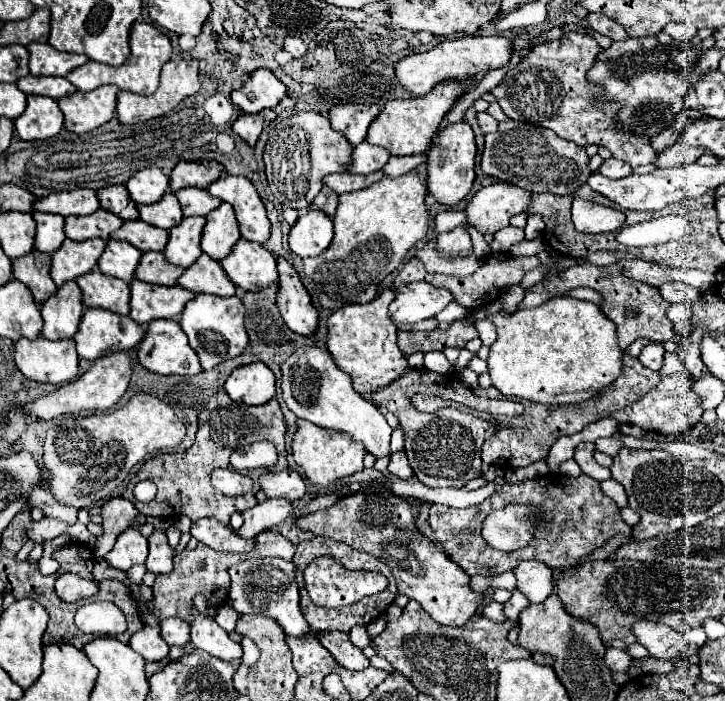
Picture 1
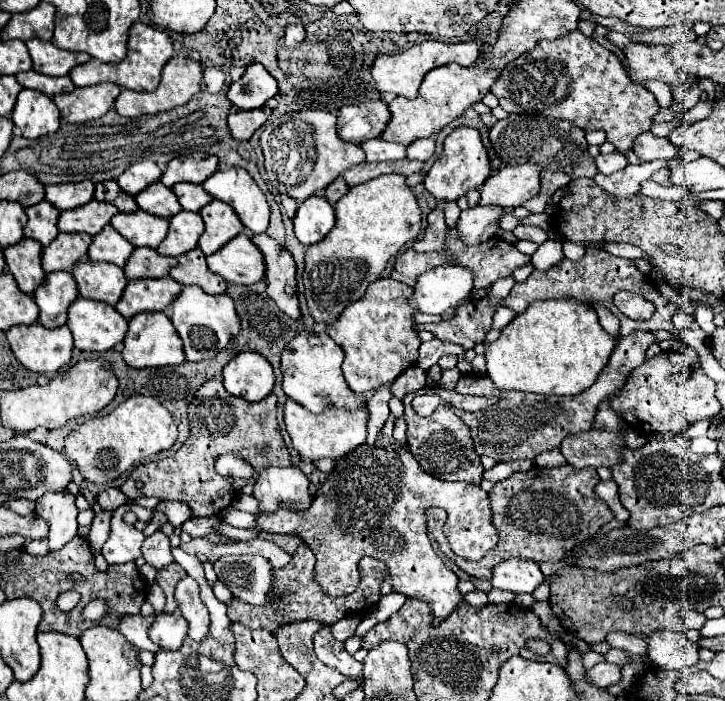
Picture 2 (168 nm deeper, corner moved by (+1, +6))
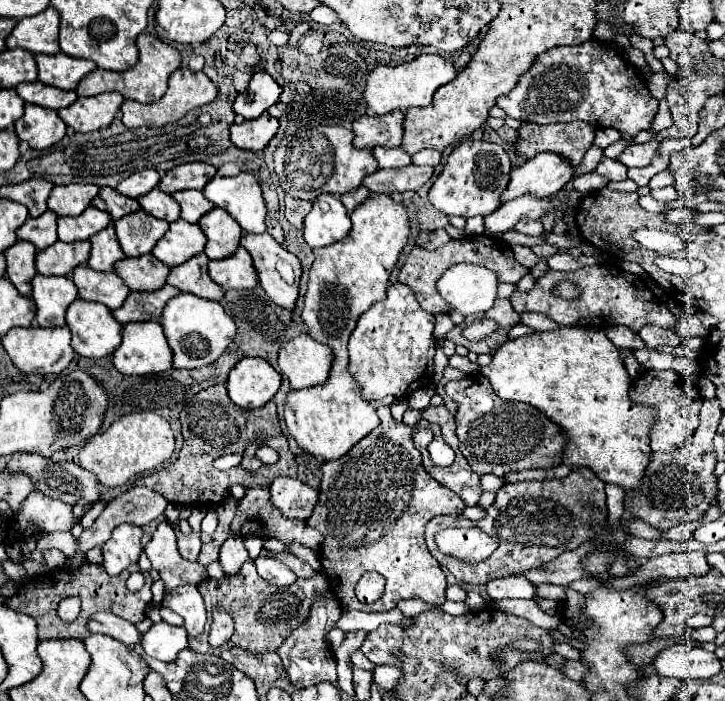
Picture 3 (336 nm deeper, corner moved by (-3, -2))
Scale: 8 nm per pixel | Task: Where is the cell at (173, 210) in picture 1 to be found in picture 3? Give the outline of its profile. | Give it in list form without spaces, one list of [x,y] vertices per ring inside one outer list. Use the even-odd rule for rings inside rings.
[[[154,187],[146,195],[140,195],[138,203],[146,213],[150,213],[150,215],[154,215],[158,219],[164,219],[168,223],[172,223],[172,221],[176,221],[180,217],[180,205],[172,199],[172,195],[162,193],[158,187]]]

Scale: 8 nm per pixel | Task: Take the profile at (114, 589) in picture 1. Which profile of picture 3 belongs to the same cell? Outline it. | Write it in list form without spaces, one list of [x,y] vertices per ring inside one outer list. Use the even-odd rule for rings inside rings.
[[[86,563],[82,565],[78,571],[70,573],[68,569],[52,569],[48,573],[42,573],[38,577],[30,577],[26,579],[18,593],[8,599],[8,607],[18,611],[18,613],[26,613],[30,617],[36,619],[38,623],[38,639],[86,639],[90,635],[90,631],[86,629],[86,621],[90,619],[92,613],[96,611],[114,611],[118,617],[130,621],[130,623],[138,623],[142,621],[146,615],[146,607],[152,603],[152,591],[150,591],[150,585],[152,585],[152,577],[148,575],[148,583],[144,585],[142,591],[138,593],[132,593],[128,591],[126,587],[126,579],[132,571],[138,571],[140,567],[134,563],[132,567],[128,567],[126,571],[122,571],[122,575],[118,577],[110,577],[102,565],[92,565],[92,563]],[[66,597],[78,597],[82,601],[82,609],[80,609],[80,615],[76,621],[72,623],[64,623],[56,609],[58,609],[58,603]]]

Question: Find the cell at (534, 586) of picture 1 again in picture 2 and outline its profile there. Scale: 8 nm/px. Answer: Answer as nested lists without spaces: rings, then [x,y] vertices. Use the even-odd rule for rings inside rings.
[[[522,557],[506,559],[496,565],[492,573],[492,585],[510,593],[534,593],[536,587],[544,581],[540,565]]]

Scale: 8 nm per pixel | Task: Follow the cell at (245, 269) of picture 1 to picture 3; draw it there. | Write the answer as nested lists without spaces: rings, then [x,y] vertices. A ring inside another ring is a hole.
[[[240,247],[234,255],[208,263],[210,279],[222,289],[252,289],[258,285],[258,275],[252,265],[250,253]]]

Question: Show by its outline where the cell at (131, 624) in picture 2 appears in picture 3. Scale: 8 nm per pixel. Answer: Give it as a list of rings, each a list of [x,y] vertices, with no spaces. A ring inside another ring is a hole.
[[[110,611],[94,613],[94,615],[90,617],[90,621],[86,623],[86,627],[88,627],[90,633],[110,635],[110,637],[122,641],[122,643],[128,645],[128,647],[140,643],[140,637],[142,637],[140,631],[138,631],[132,623],[128,623],[126,619],[110,613]]]

